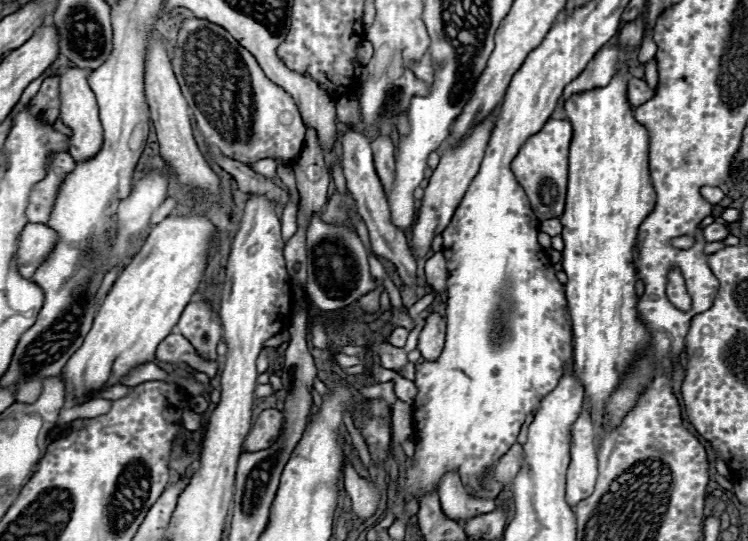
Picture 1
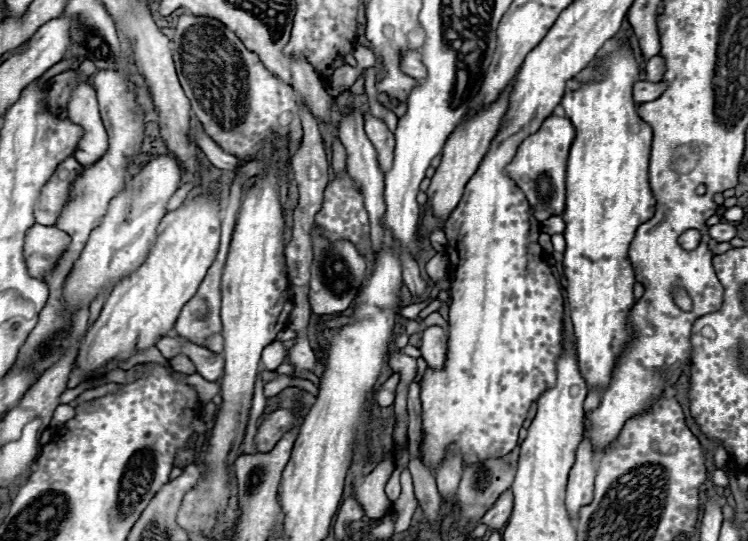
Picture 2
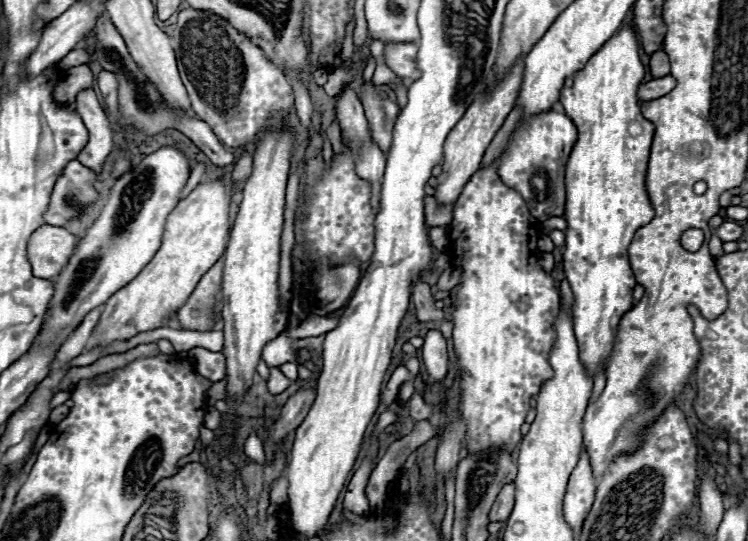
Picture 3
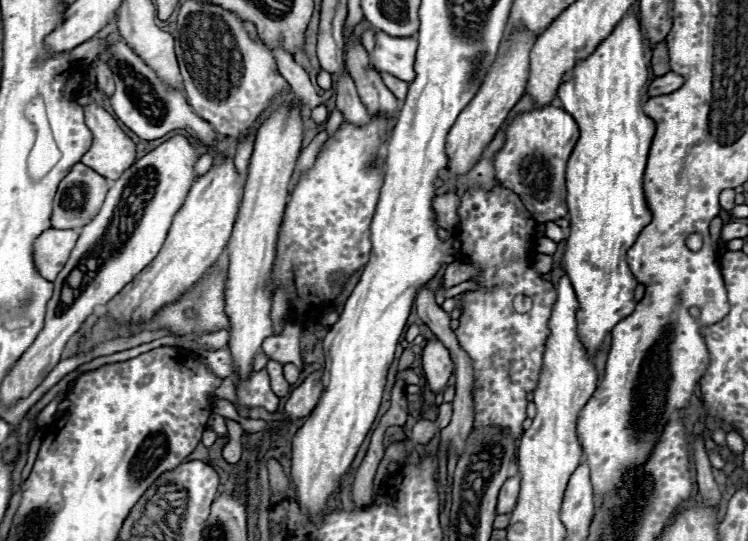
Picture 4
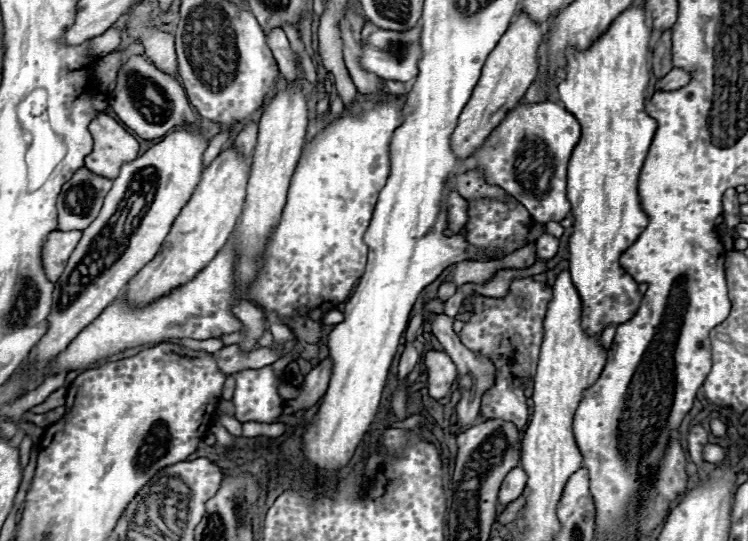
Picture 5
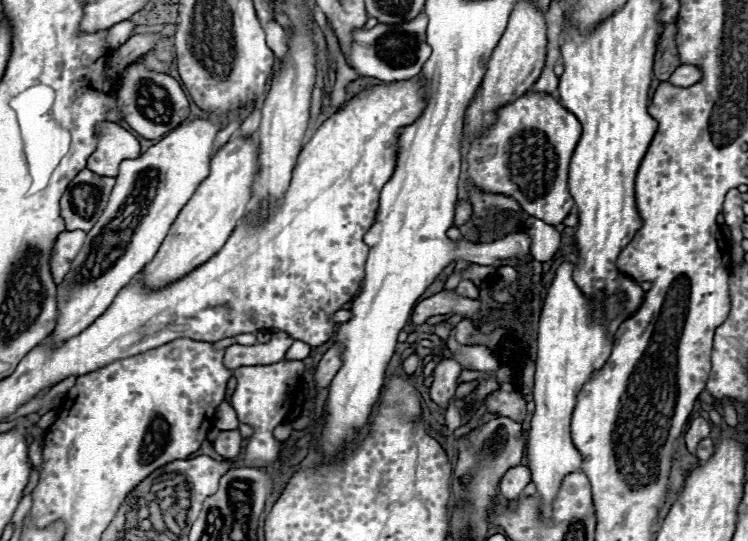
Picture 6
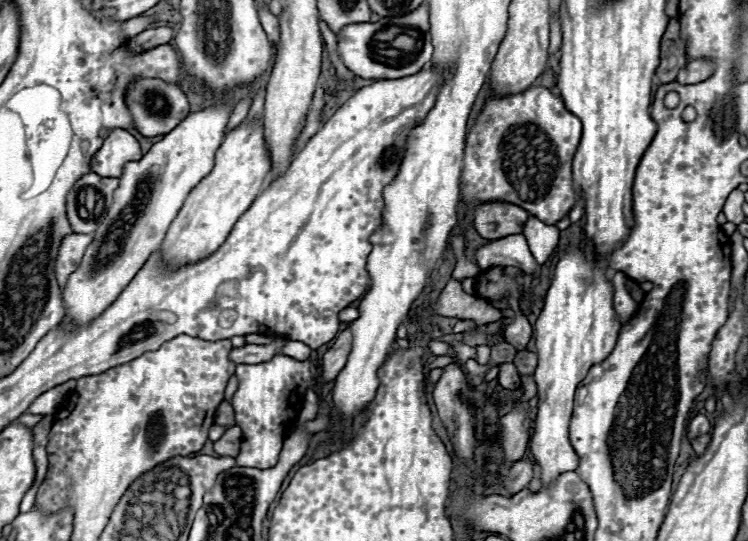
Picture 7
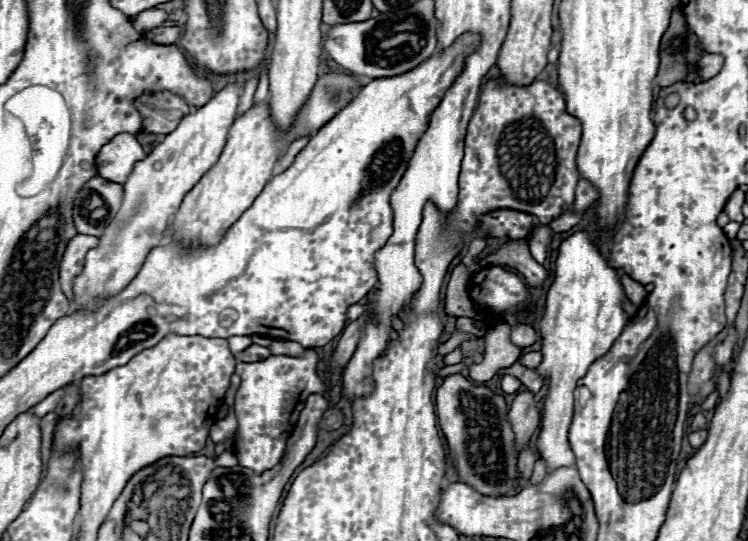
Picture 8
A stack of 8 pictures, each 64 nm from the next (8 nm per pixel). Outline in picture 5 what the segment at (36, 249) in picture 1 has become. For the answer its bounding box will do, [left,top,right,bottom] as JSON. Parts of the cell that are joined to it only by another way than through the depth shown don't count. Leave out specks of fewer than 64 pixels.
[42,230,82,282]

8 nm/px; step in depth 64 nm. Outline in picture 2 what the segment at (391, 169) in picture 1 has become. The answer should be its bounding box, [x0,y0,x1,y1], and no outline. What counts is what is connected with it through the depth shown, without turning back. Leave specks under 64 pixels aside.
[364,112,394,174]

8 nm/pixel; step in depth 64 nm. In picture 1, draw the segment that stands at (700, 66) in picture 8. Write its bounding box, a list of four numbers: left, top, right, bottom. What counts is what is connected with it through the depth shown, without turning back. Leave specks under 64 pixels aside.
[626,78,656,108]

